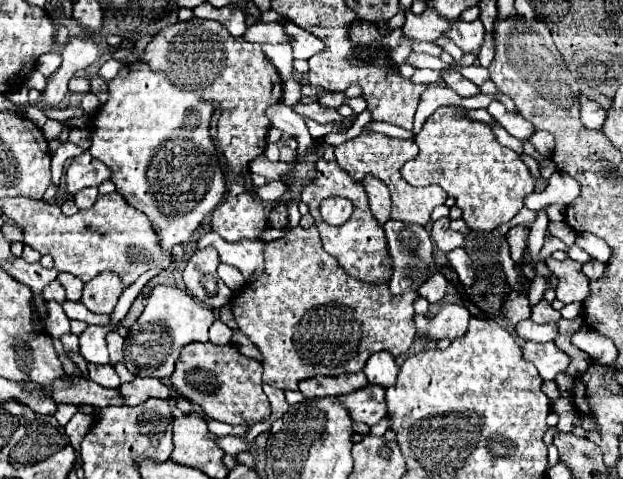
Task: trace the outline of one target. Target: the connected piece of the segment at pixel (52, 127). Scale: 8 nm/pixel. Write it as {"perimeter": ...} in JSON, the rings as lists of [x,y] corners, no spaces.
{"perimeter":[[[48,119],[48,121],[44,123],[44,127],[42,127],[42,133],[44,133],[44,137],[46,137],[48,141],[52,141],[52,139],[56,139],[56,137],[60,135],[60,131],[62,131],[62,127],[64,127],[64,123],[60,123],[60,121],[52,121],[52,119]]]}

